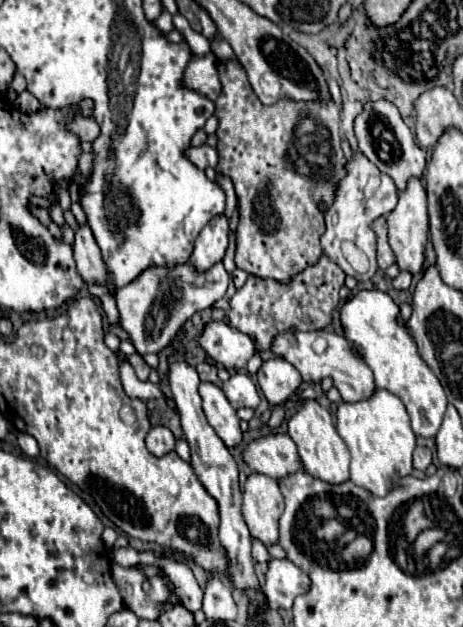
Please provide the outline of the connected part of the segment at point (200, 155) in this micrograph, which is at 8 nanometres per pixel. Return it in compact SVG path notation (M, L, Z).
M202 144L202 146L190 146L190 148L186 148L186 158L194 164L194 166L198 166L198 168L202 168L202 170L206 170L206 168L214 168L216 166L216 162L218 162L218 154L216 154L216 150L214 148L210 148L210 146L206 146L206 144Z

